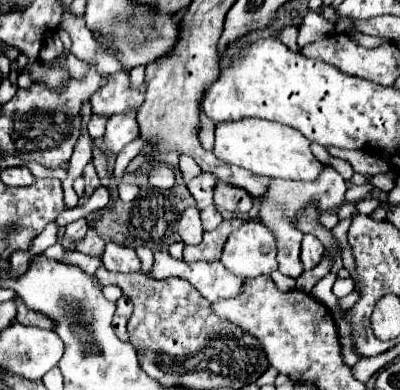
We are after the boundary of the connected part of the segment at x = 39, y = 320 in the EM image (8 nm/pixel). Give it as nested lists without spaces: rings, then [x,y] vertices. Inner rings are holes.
[[[16,296],[16,304],[18,304],[18,314],[16,314],[16,322],[24,324],[24,326],[36,326],[36,328],[54,328],[54,320],[50,320],[48,316],[42,316],[30,308],[26,308],[22,304],[22,300]]]

